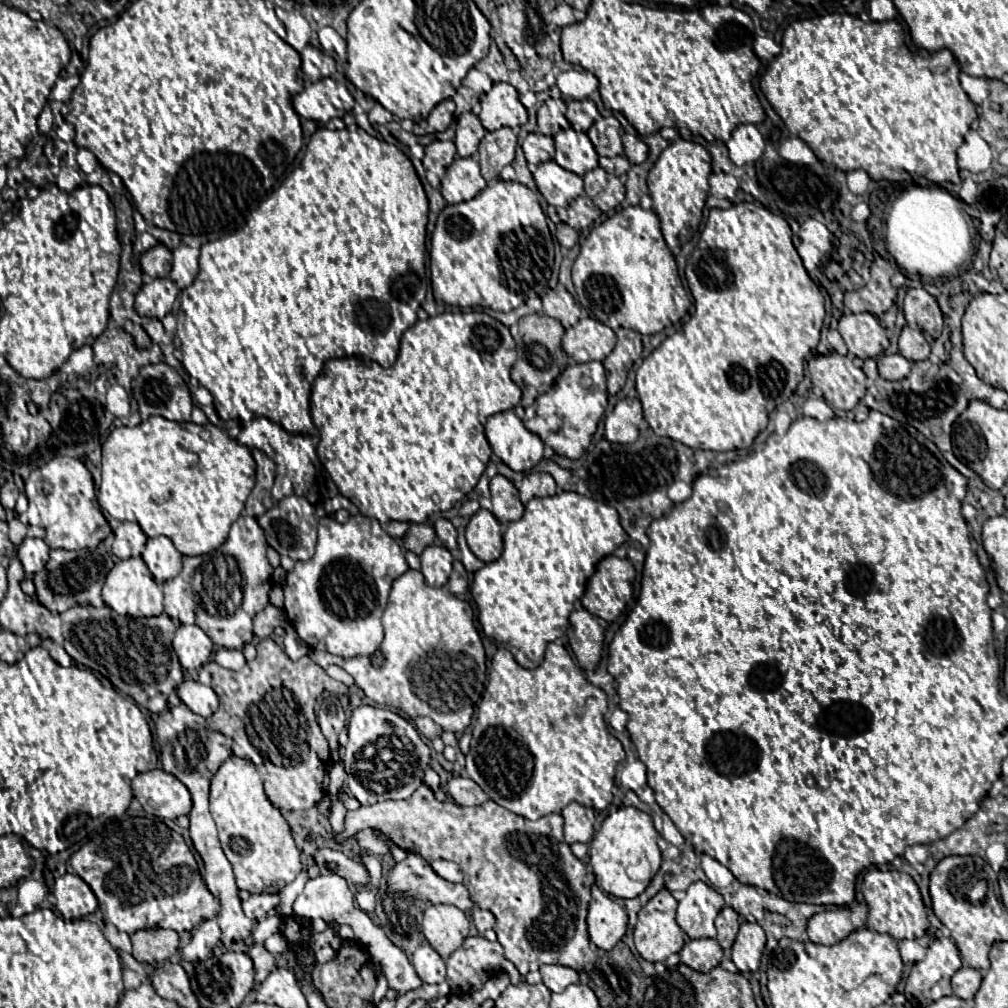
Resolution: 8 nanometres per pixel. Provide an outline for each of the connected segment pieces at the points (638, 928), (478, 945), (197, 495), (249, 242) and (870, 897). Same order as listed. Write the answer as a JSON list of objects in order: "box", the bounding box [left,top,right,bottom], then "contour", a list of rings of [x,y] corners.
[{"box":[633,889,685,963],"contour":[[[661,889],[655,897],[651,897],[641,907],[641,911],[637,915],[637,925],[633,929],[633,941],[635,941],[637,953],[645,961],[651,961],[651,963],[665,961],[669,955],[681,951],[681,947],[685,943],[685,933],[683,933],[683,929],[675,921],[675,909],[677,909],[677,901],[675,901],[675,897],[667,889]]]},{"box":[433,935,521,996],"contour":[[[469,935],[469,937],[465,937],[463,943],[461,943],[461,947],[457,947],[457,949],[449,955],[449,959],[446,960],[446,968],[447,979],[441,984],[433,984],[439,985],[441,996],[450,996],[451,993],[473,993],[473,991],[479,991],[479,989],[481,989],[493,975],[497,975],[499,971],[505,971],[505,973],[511,977],[511,983],[519,983],[519,981],[521,981],[519,971],[517,971],[515,965],[505,957],[503,947],[501,947],[499,943],[491,943],[491,941],[487,941],[483,935]]]},{"box":[96,415,255,555],"contour":[[[161,415],[149,417],[137,427],[113,429],[103,443],[101,473],[103,481],[98,487],[96,500],[111,527],[111,535],[104,540],[111,554],[114,531],[126,521],[139,523],[147,537],[169,537],[183,555],[203,555],[215,551],[225,543],[231,523],[241,515],[245,499],[255,485],[255,461],[249,447],[239,445],[211,423],[175,423]]]},{"box":[176,127,429,435],"contour":[[[319,127],[311,135],[311,141],[307,143],[307,151],[305,151],[305,157],[301,159],[299,167],[285,181],[281,181],[281,185],[255,211],[249,213],[247,223],[235,230],[235,233],[209,241],[201,247],[199,273],[197,273],[195,281],[180,294],[181,309],[178,314],[176,336],[183,341],[183,345],[181,345],[183,361],[181,363],[185,365],[189,375],[199,381],[199,385],[203,385],[205,389],[211,391],[211,395],[215,397],[213,403],[215,403],[219,417],[247,423],[253,417],[263,415],[263,417],[279,423],[287,431],[315,435],[317,429],[309,415],[309,395],[311,395],[311,385],[327,359],[367,357],[371,361],[377,361],[381,367],[391,367],[399,353],[401,335],[409,327],[409,323],[403,319],[399,307],[403,301],[411,301],[413,297],[419,307],[425,299],[427,213],[429,213],[429,203],[427,203],[423,185],[415,173],[413,163],[401,149],[397,149],[395,145],[389,145],[377,137],[371,137],[361,128],[351,131],[348,128],[331,130],[327,127]]]},{"box":[861,869,929,939],"contour":[[[869,869],[863,875],[861,893],[865,897],[865,903],[869,905],[869,915],[867,915],[869,929],[879,933],[889,933],[895,939],[919,939],[925,935],[929,927],[927,911],[921,901],[917,883],[907,873]]]}]

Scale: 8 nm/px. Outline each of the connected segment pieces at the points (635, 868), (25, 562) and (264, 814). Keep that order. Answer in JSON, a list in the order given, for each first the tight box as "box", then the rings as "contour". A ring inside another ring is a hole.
[{"box":[589,807,661,899],"contour":[[[621,807],[605,817],[601,829],[595,833],[589,849],[591,867],[601,883],[601,889],[609,895],[631,899],[645,891],[661,865],[661,851],[657,845],[659,833],[653,827],[651,816],[635,807]]]},{"box":[17,537,49,575],"contour":[[[27,537],[19,547],[17,547],[17,557],[25,569],[27,575],[33,575],[45,567],[49,561],[49,547],[43,539],[31,539]]]},{"box":[211,755,301,893],"contour":[[[229,755],[211,779],[211,815],[217,823],[221,849],[233,865],[239,889],[249,893],[279,893],[301,873],[301,853],[291,837],[291,827],[275,809],[265,791],[263,779],[249,759]]]}]

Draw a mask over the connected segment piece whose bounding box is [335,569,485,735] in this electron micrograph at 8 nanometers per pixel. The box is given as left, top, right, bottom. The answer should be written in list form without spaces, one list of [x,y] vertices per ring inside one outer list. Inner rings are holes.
[[[409,569],[393,581],[387,609],[381,617],[385,627],[385,639],[379,645],[383,665],[373,665],[371,657],[357,655],[349,659],[335,657],[335,665],[343,667],[353,679],[355,685],[363,689],[367,699],[383,707],[395,707],[407,717],[431,717],[443,731],[461,735],[469,727],[475,703],[481,699],[485,689],[485,651],[481,637],[473,625],[473,609],[467,601],[457,599],[445,589],[437,589],[425,583],[421,571]]]

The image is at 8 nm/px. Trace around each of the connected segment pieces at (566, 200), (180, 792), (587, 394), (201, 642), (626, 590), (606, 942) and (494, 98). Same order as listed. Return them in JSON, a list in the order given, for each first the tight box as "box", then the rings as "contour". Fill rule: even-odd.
[{"box":[533,161,583,207],"contour":[[[555,161],[541,163],[533,177],[541,195],[547,199],[549,205],[555,207],[567,207],[573,199],[583,193],[583,179],[559,167]]]},{"box":[133,769,191,819],"contour":[[[163,769],[139,773],[133,779],[133,795],[147,813],[163,819],[177,819],[191,811],[191,795],[187,787]]]},{"box":[522,361,607,459],"contour":[[[601,361],[569,365],[556,381],[558,382],[553,384],[552,389],[524,409],[522,421],[529,431],[539,435],[545,441],[545,445],[553,447],[555,453],[577,459],[591,443],[597,423],[603,417],[603,411],[607,407],[605,369],[603,369]]]},{"box":[173,625,213,671],"contour":[[[181,625],[173,639],[173,649],[179,657],[183,669],[193,671],[199,669],[205,661],[209,661],[213,643],[197,625]]]},{"box":[581,555,635,621],"contour":[[[617,555],[603,557],[587,581],[581,597],[583,607],[605,621],[615,621],[633,597],[633,579],[635,569],[629,559],[621,559]]]},{"box":[587,885,627,949],"contour":[[[597,885],[591,887],[591,903],[587,915],[589,937],[599,949],[613,949],[627,931],[627,913],[615,903],[609,895],[605,895]]]},{"box":[479,83,527,131],"contour":[[[495,83],[489,93],[481,97],[481,113],[479,119],[487,131],[495,131],[501,127],[519,127],[527,123],[527,109],[519,101],[519,93],[511,83]]]}]

